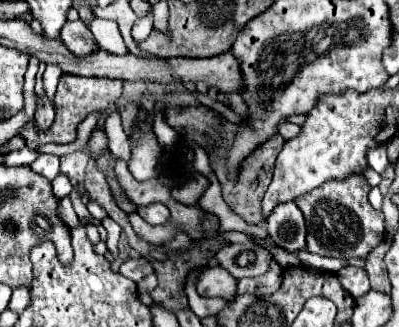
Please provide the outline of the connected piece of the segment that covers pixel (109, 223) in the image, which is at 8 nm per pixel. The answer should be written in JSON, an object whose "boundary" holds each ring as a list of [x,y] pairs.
{"boundary":[[[109,216],[102,220],[102,226],[107,230],[107,242],[105,244],[107,244],[108,250],[117,257],[119,255],[118,241],[119,234],[121,234],[121,226]]]}

